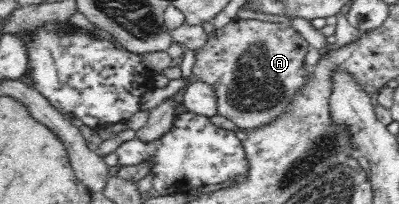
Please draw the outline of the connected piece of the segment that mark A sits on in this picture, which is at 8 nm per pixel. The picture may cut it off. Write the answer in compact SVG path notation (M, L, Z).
M238 19L216 30L214 36L197 51L192 69L193 81L210 83L217 92L219 114L235 122L242 131L266 128L285 117L302 89L311 81L313 66L305 65L309 42L285 22Z

